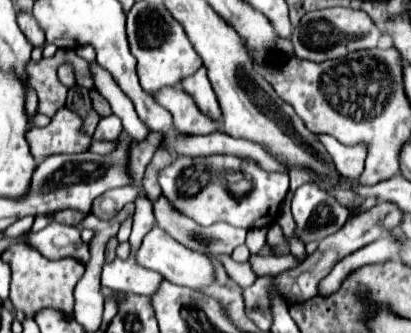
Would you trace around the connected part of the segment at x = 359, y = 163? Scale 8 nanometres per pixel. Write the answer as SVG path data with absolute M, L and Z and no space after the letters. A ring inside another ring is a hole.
M318 134L318 140L320 140L320 144L324 144L324 148L328 150L328 154L334 160L336 170L344 178L360 178L360 174L364 172L366 148L362 148L362 146L344 146L334 136L328 136L328 134Z

